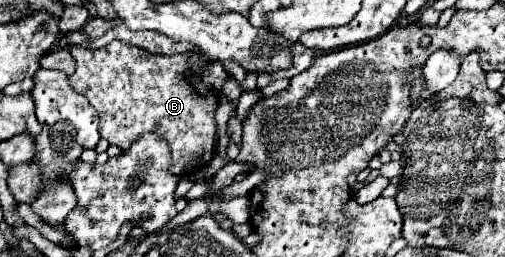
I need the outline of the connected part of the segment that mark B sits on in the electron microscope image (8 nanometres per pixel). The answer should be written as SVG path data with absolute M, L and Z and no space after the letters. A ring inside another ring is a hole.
M113 41L107 47L101 49L89 49L83 45L73 45L71 49L73 59L77 61L75 73L69 77L71 87L81 93L89 105L99 115L99 133L109 141L109 145L115 145L123 151L127 151L145 131L157 133L161 139L169 143L171 149L171 171L177 177L189 177L203 169L203 165L209 165L209 161L215 157L215 109L217 109L217 97L215 93L201 81L201 71L209 63L207 57L201 53L201 49L193 49L189 53L175 53L175 55L151 55L141 47L129 45L125 41ZM191 53L199 55L201 67L193 67L189 63Z

